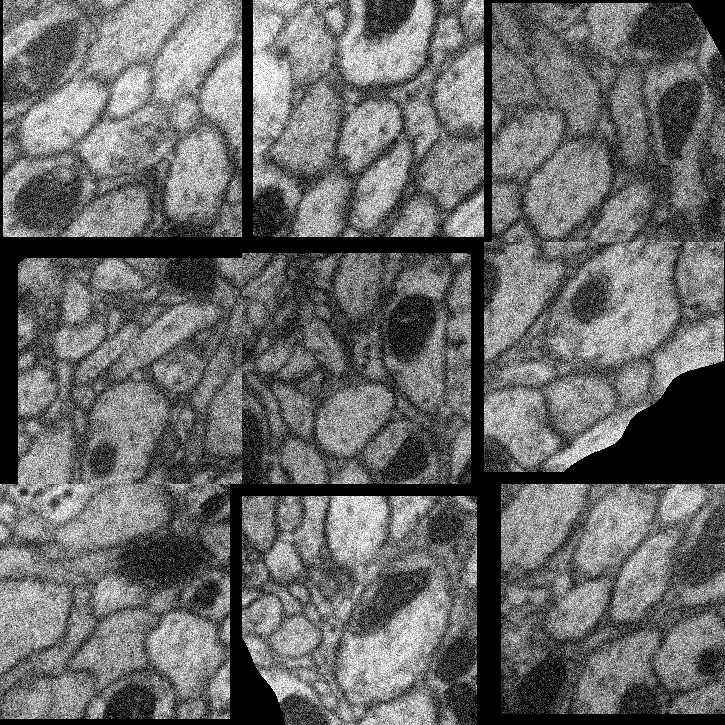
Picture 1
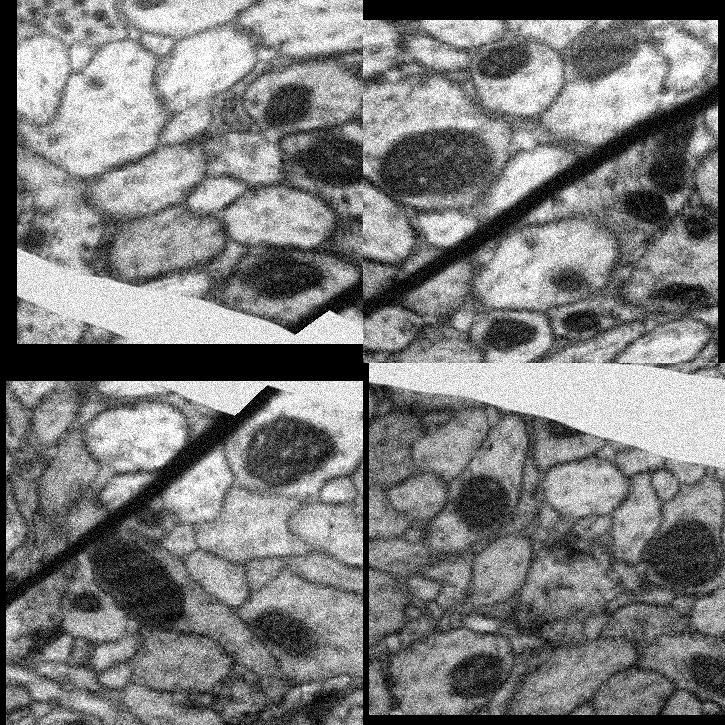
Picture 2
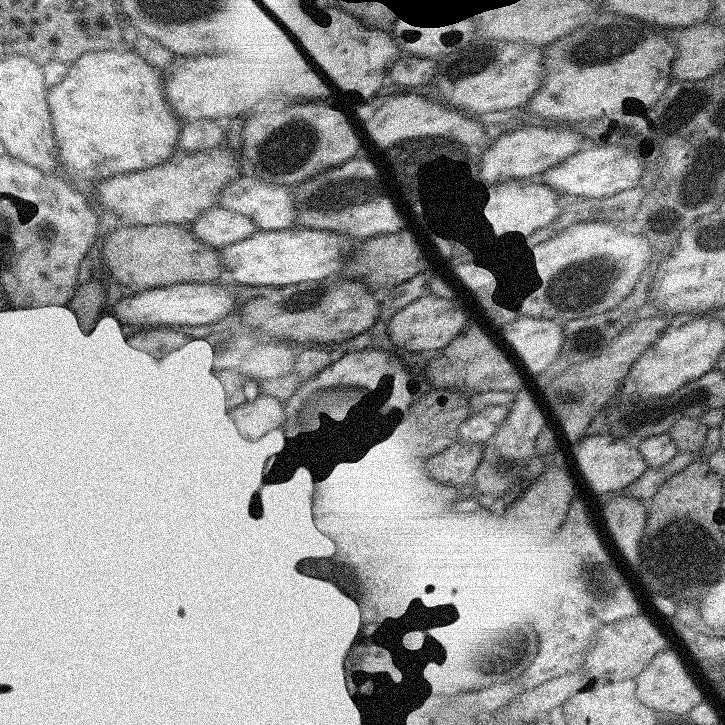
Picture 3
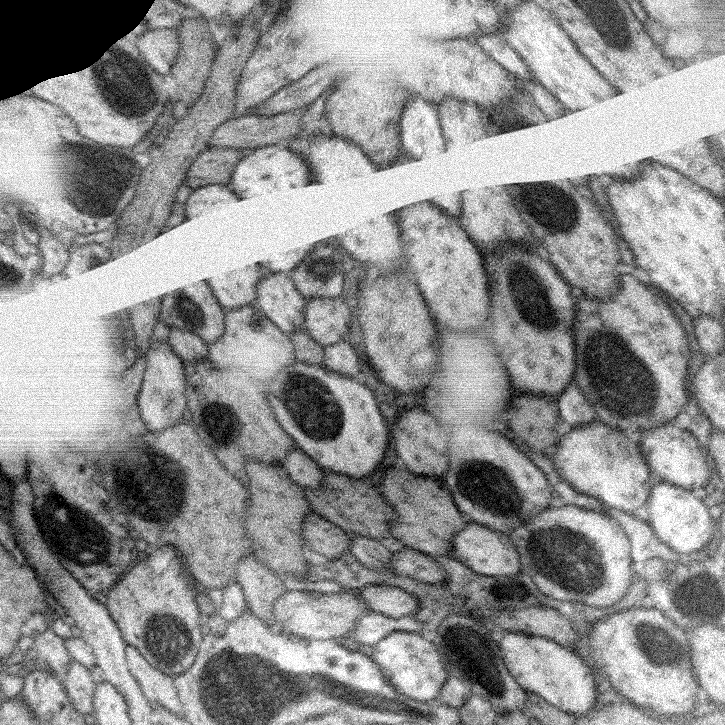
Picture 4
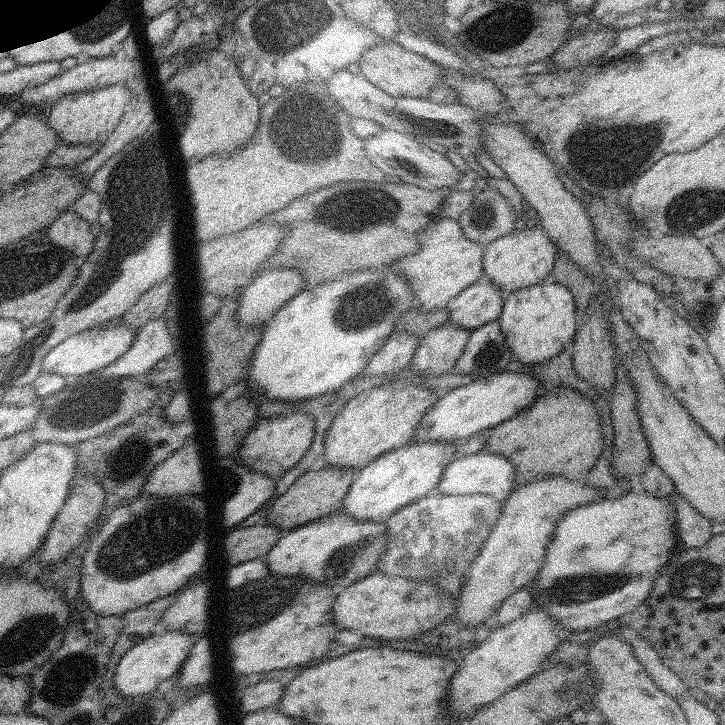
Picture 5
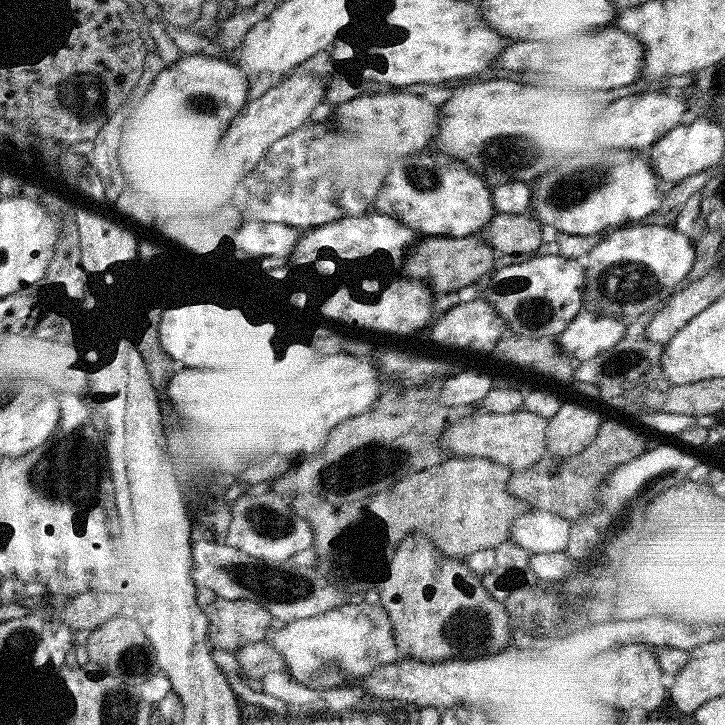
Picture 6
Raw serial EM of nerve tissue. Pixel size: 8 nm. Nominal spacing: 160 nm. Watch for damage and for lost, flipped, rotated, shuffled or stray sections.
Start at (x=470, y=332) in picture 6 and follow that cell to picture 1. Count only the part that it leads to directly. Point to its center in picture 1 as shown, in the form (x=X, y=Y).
(x=368, y=129)

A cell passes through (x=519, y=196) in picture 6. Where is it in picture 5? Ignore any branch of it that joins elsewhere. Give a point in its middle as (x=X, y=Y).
(x=235, y=575)

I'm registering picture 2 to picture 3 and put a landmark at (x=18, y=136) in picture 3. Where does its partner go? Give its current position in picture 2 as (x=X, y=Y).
(x=43, y=130)

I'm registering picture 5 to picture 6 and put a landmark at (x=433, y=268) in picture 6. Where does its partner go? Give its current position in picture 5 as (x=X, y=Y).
(x=309, y=499)

